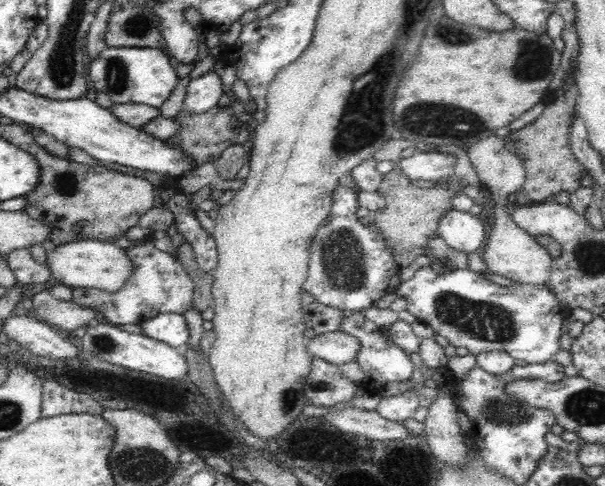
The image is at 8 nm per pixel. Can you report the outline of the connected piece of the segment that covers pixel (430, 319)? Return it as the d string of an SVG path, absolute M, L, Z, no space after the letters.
M422 266L416 267L411 279L401 280L395 293L408 300L407 310L414 317L428 323L455 348L463 347L474 356L499 350L528 364L546 363L561 349L562 305L544 285L514 284L516 287L496 285L468 268L438 273Z

